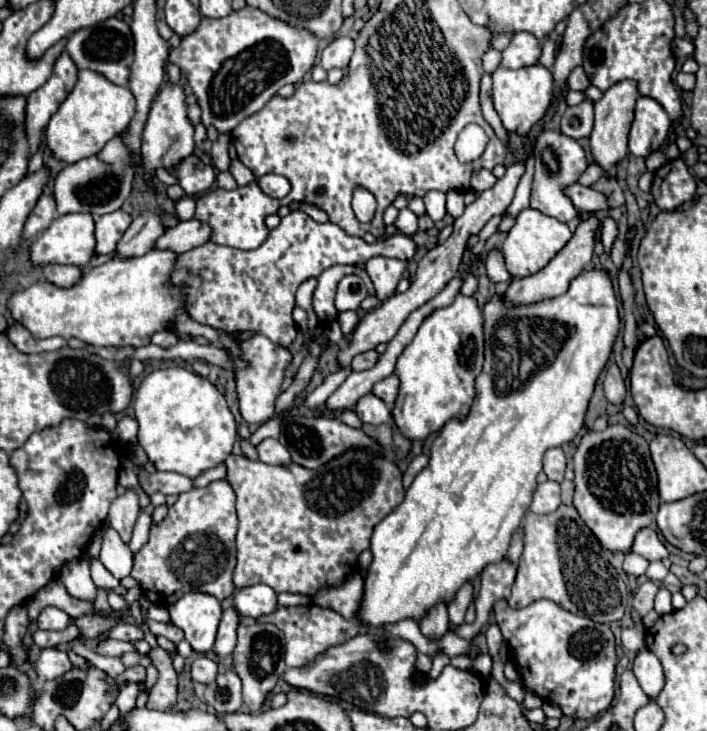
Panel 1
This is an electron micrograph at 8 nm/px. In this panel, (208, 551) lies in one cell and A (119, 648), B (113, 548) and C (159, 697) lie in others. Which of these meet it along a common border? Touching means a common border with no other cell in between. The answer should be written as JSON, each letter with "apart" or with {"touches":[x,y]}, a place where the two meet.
{"A":"apart","B":{"touches":[132,563]},"C":"apart"}

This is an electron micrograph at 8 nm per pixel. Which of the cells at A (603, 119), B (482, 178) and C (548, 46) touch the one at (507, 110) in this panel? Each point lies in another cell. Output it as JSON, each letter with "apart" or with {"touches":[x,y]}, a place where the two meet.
{"A":"apart","B":"apart","C":{"touches":[544,66]}}

